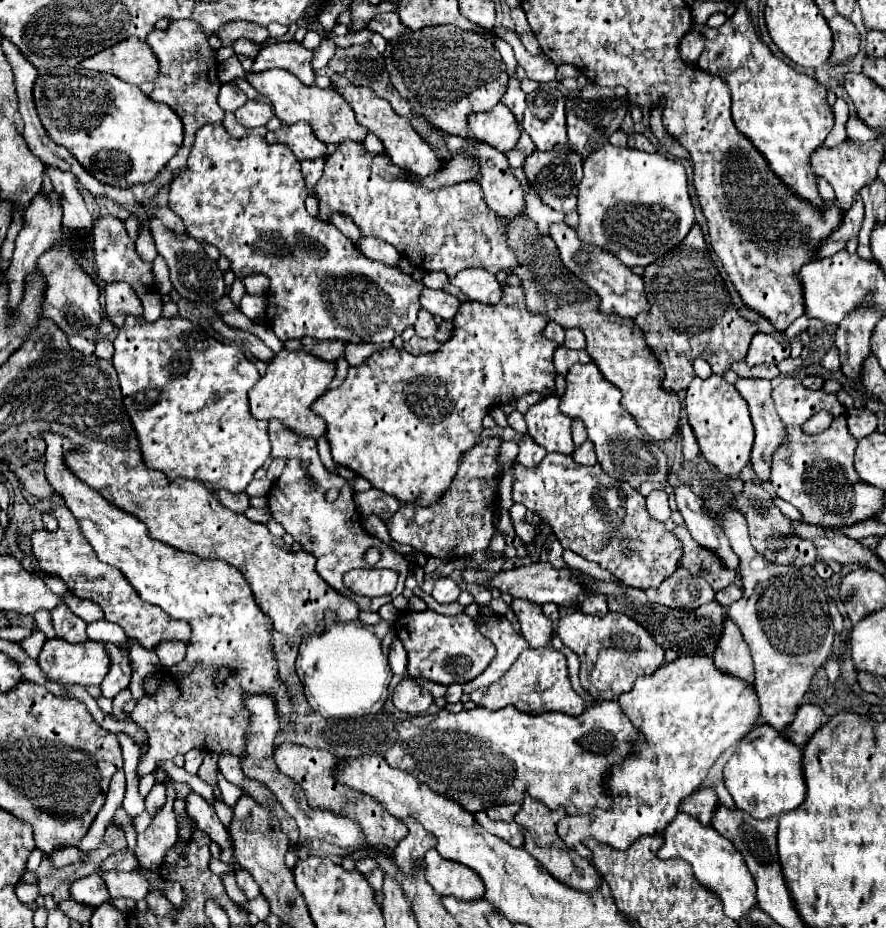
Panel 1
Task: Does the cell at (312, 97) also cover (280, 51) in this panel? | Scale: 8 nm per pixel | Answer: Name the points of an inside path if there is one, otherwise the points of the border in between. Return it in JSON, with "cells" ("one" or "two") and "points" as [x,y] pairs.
{"cells":"two","points":[[251,71],[264,72],[273,68],[282,68],[297,76],[303,84],[307,86],[315,85]]}

